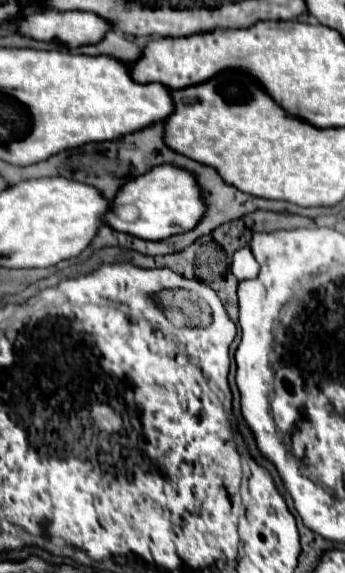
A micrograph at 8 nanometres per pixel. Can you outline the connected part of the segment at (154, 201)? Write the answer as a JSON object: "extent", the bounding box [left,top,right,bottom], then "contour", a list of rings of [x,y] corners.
{"extent":[105,165,207,241],"contour":[[[159,165],[153,171],[127,181],[117,193],[105,223],[117,231],[135,235],[147,241],[163,241],[171,235],[179,235],[183,231],[193,231],[199,225],[199,219],[207,213],[207,203],[199,181],[187,169],[175,165]]]}

